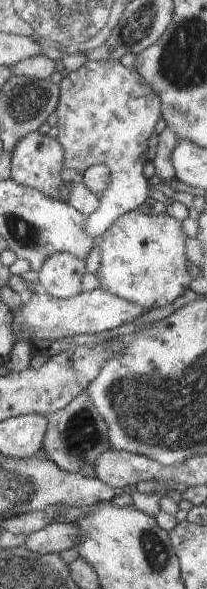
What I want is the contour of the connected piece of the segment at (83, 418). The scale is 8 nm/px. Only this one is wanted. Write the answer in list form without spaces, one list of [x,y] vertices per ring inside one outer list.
[[[86,391],[77,395],[67,407],[47,416],[46,419],[49,423],[47,423],[42,447],[47,452],[46,459],[55,463],[62,471],[81,472],[84,463],[93,466],[99,455],[111,450],[107,439],[107,425],[101,419],[99,411],[89,401]]]

